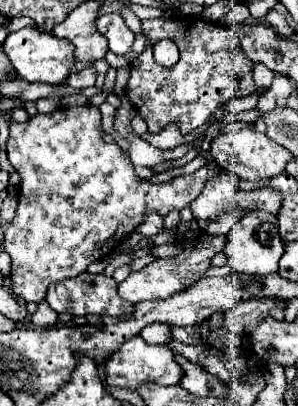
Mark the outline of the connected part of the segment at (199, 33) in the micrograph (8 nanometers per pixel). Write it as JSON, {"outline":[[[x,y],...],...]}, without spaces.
{"outline":[[[178,17],[178,19],[148,19],[142,21],[142,29],[152,43],[170,39],[178,45],[180,61],[174,67],[162,67],[153,58],[153,51],[144,51],[130,63],[130,81],[126,95],[148,123],[148,131],[158,133],[168,123],[176,123],[182,135],[206,125],[210,117],[234,97],[248,97],[256,91],[252,69],[254,63],[244,57],[238,37],[212,21],[202,17]]]}

